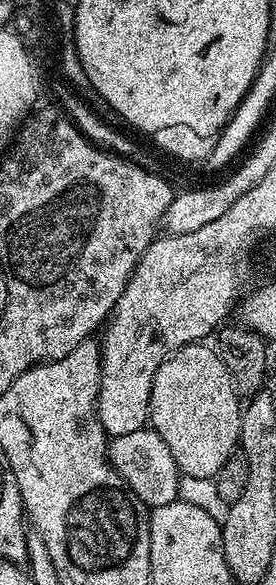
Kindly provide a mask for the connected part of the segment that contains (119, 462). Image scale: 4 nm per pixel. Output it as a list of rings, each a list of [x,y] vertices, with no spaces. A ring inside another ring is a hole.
[[[142,429],[135,433],[112,436],[107,443],[107,454],[109,464],[124,479],[138,504],[146,503],[146,508],[152,509],[178,502],[177,490],[181,475],[175,465],[175,457],[171,457],[171,449],[167,449],[163,437],[159,437],[156,431]]]

